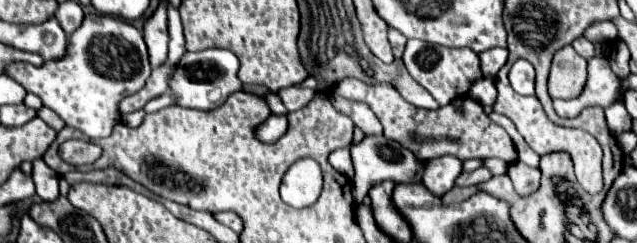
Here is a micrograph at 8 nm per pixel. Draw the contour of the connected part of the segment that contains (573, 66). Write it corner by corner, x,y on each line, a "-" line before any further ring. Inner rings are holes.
563,47
555,53
551,75
549,75
549,95
555,97
573,97
579,95
583,89
583,83
587,79
587,61
573,49

